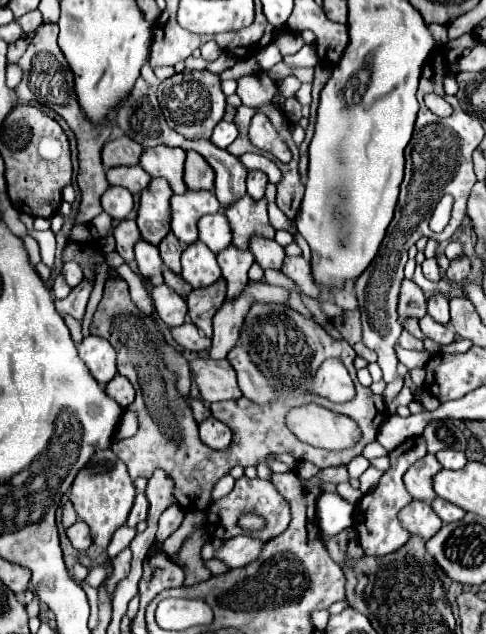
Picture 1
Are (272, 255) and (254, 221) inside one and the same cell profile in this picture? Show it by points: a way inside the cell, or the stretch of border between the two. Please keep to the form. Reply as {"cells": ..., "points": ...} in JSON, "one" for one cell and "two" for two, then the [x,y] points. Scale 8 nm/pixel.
{"cells":"two","points":[[248,249],[248,241],[250,240],[250,237],[253,237],[254,235],[261,235],[273,239]]}

